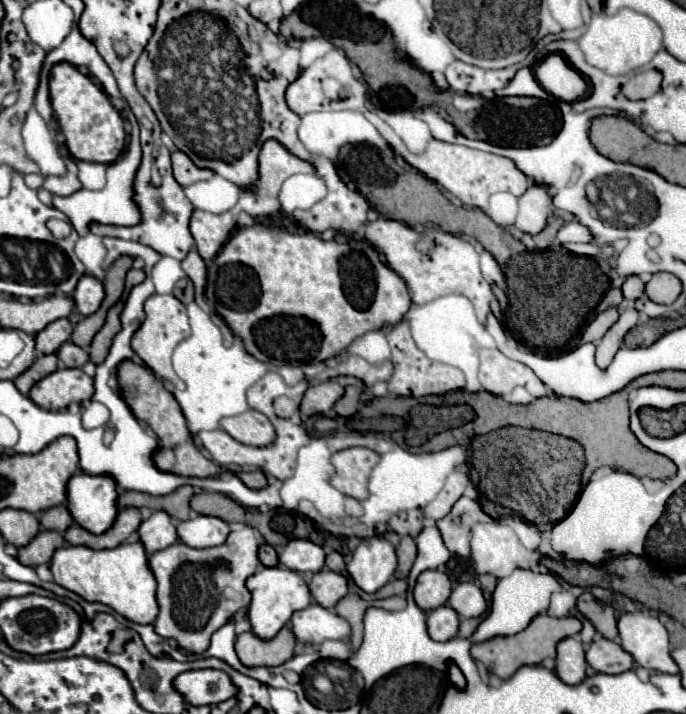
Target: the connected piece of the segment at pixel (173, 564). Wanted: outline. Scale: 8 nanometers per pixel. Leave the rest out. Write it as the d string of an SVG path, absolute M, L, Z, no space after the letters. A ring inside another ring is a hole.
M241 525L233 529L223 545L193 549L183 541L149 555L149 567L157 579L159 615L153 623L155 631L165 639L177 639L179 647L189 653L203 653L211 635L223 627L237 609L251 603L251 591L245 581L259 567L255 529Z

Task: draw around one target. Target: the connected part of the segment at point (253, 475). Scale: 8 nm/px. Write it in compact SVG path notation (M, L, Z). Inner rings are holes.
M255 469L255 471L241 471L239 477L241 477L241 481L243 481L247 487L251 487L251 489L261 489L261 487L267 485L267 477L265 477L265 473L259 471L259 469Z

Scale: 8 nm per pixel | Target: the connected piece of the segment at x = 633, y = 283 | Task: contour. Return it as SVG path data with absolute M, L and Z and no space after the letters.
M631 275L631 277L627 277L627 279L625 279L625 283L623 283L621 291L623 291L625 299L633 299L633 301L635 301L635 299L639 299L639 297L645 293L645 283L643 283L643 279L641 279L641 277Z

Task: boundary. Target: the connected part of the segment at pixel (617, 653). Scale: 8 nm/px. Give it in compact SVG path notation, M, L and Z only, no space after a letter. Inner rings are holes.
M595 635L593 643L587 649L587 663L597 673L623 673L633 667L633 655L627 653L619 643Z

